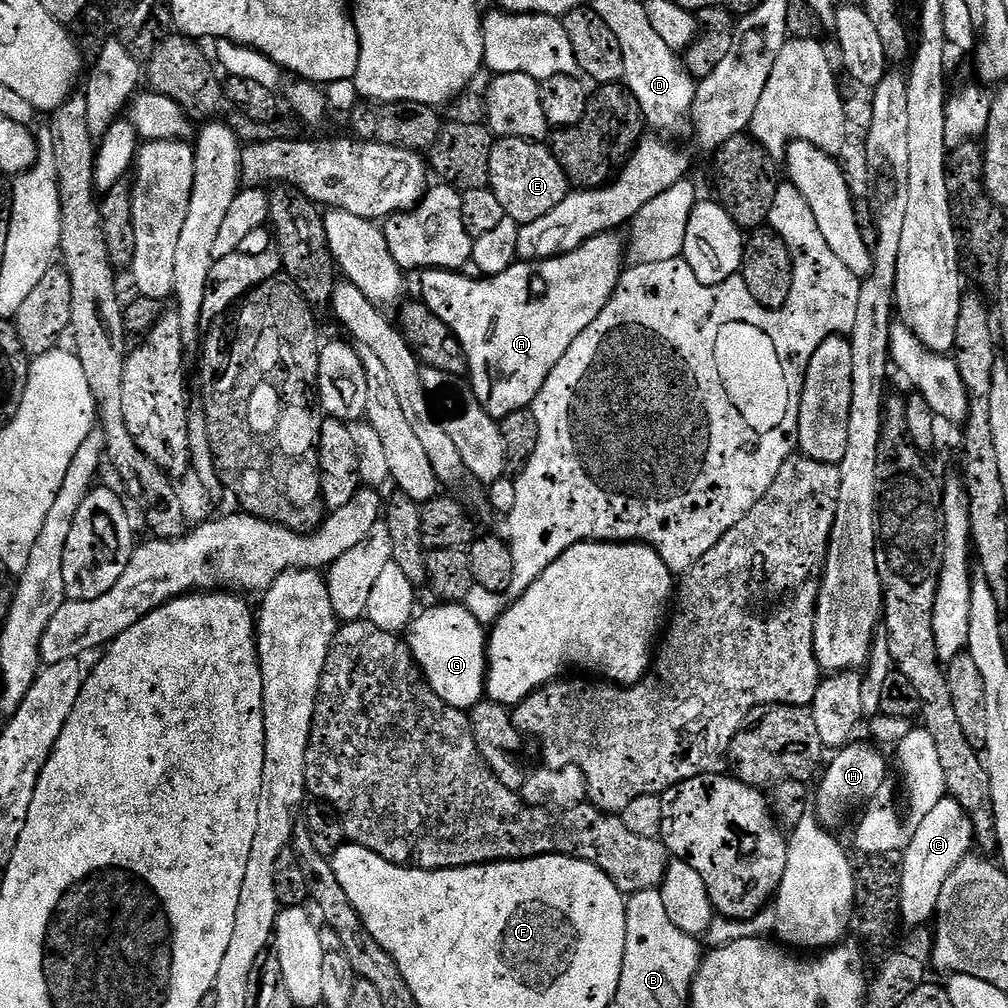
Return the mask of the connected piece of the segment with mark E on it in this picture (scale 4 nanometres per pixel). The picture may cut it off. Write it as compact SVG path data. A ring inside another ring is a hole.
M509 136L499 137L493 143L488 180L490 189L502 205L505 217L519 225L528 225L550 214L570 191L570 181L564 167L545 143Z

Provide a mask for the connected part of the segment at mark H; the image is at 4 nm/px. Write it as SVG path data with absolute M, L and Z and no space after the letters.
M853 742L844 745L833 755L836 756L833 760L831 757L827 761L819 777L820 794L815 795L814 810L820 823L829 830L836 830L855 808L863 809L869 802L875 801L875 796L884 788L884 779L888 776L888 760L880 753L883 751L879 747L868 744Z

